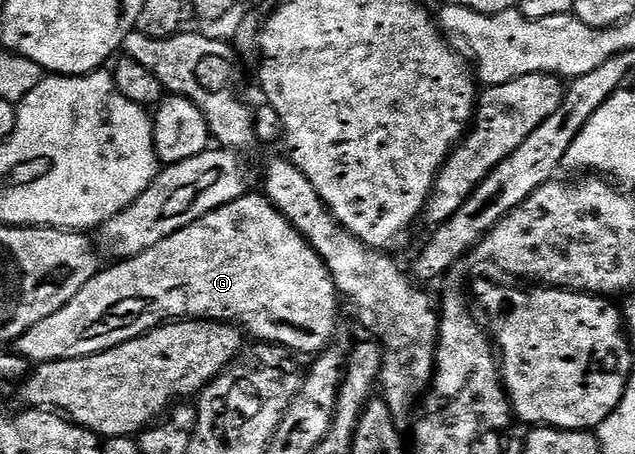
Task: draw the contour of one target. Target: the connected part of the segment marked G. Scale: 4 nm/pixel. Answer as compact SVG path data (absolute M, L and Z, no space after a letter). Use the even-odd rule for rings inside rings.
M249 191L240 199L229 201L227 205L219 206L218 209L212 210L191 223L190 226L168 235L162 242L156 243L156 247L152 247L135 257L119 260L117 263L114 263L111 269L103 268L63 309L57 309L52 315L48 315L48 319L40 319L40 323L36 323L36 327L24 331L24 335L20 335L16 342L17 353L31 363L67 361L77 357L91 357L97 353L108 351L117 345L128 343L137 337L143 337L146 332L163 324L167 319L234 322L241 326L249 336L251 333L254 336L251 338L257 339L259 342L281 345L295 354L312 353L311 355L318 355L322 353L333 342L330 340L333 339L334 332L338 329L338 301L340 302L340 294L336 283L333 281L333 276L321 255L302 237L300 231L296 229L293 223L271 203L269 197L261 192L258 193Z

